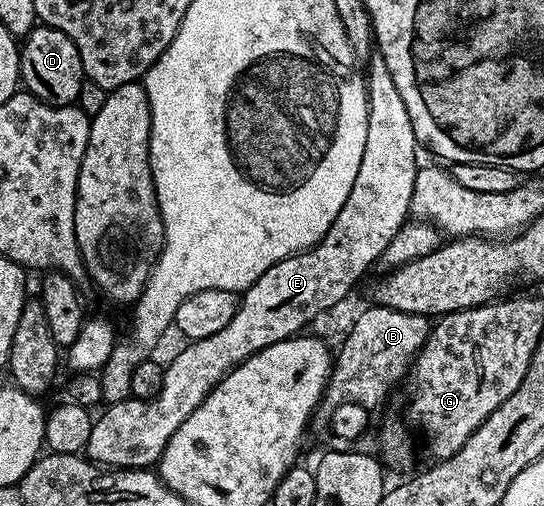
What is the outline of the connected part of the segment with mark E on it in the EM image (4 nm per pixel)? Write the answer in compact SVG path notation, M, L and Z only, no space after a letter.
M375 54L370 57L371 65L365 68L365 83L367 86L367 133L365 134L365 154L361 154L361 167L357 170L357 178L353 178L353 190L349 190L349 198L345 198L345 206L337 218L333 218L333 226L321 237L318 244L308 248L306 252L298 252L295 256L285 258L257 282L247 287L246 292L239 296L239 309L233 314L229 326L225 326L213 338L196 340L188 343L171 360L171 365L163 368L163 382L159 392L149 400L128 398L116 404L107 404L106 407L94 417L89 434L89 442L85 449L86 459L102 466L107 470L122 470L125 468L150 469L158 465L163 457L165 446L169 438L201 406L207 393L231 371L239 367L244 360L248 360L255 352L262 348L273 346L282 340L290 340L292 336L302 333L311 321L322 311L327 311L331 306L340 302L346 296L352 295L355 283L372 267L378 265L381 254L389 242L401 230L411 216L411 199L413 186L417 182L417 174L421 161L415 157L417 141L413 122L409 122L409 110L405 110L405 102L397 90L397 82L393 82L393 74L389 74L389 66L385 66L385 58Z

